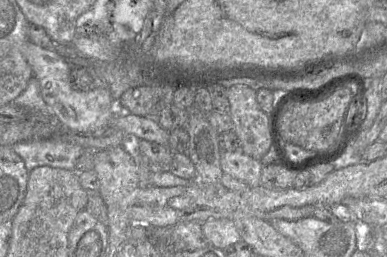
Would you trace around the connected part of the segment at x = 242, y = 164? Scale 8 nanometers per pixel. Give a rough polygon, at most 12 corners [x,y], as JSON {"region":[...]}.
{"region":[[221,152],[221,169],[260,185],[262,163],[244,152]]}

